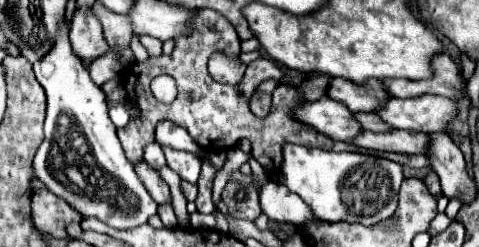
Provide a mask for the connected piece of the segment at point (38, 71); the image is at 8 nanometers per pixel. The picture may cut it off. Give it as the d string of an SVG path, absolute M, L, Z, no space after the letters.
M66 24L60 30L60 40L52 46L52 52L34 64L34 74L48 98L48 116L44 122L46 138L34 156L38 180L84 218L98 218L118 230L146 224L148 218L156 214L156 202L124 156L116 128L108 116L104 92L92 82L86 66L80 64L80 58L74 56Z

